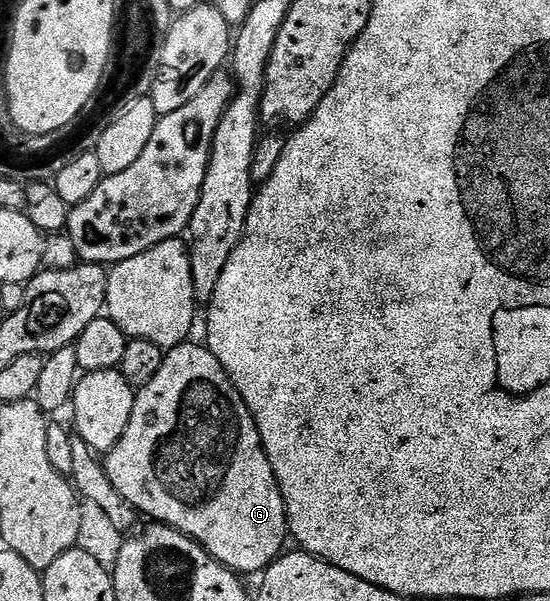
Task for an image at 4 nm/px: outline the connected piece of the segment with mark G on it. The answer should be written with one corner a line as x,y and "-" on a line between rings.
184,342
176,346
176,348
170,349
164,355
161,370
157,370
153,382
149,382
149,386
136,391
135,405
133,406
133,414
129,418
129,426
125,430
125,434
121,434
117,446
113,446
105,456
105,467
109,482
116,488
117,493
121,494
139,514
144,517
145,515
152,516
150,518
152,521
168,524
170,528
175,528
178,532
192,536
214,560
221,562
232,572
236,574
256,572
256,574
259,574
266,570
274,560
279,559
284,551
283,543
289,540
287,507
283,501
281,490
277,486
273,466
263,449
261,434
257,430
255,419
251,417
251,412
245,406
241,394
237,394
233,382
227,377
227,371
221,366
221,362
217,362
215,355
202,343
191,343

